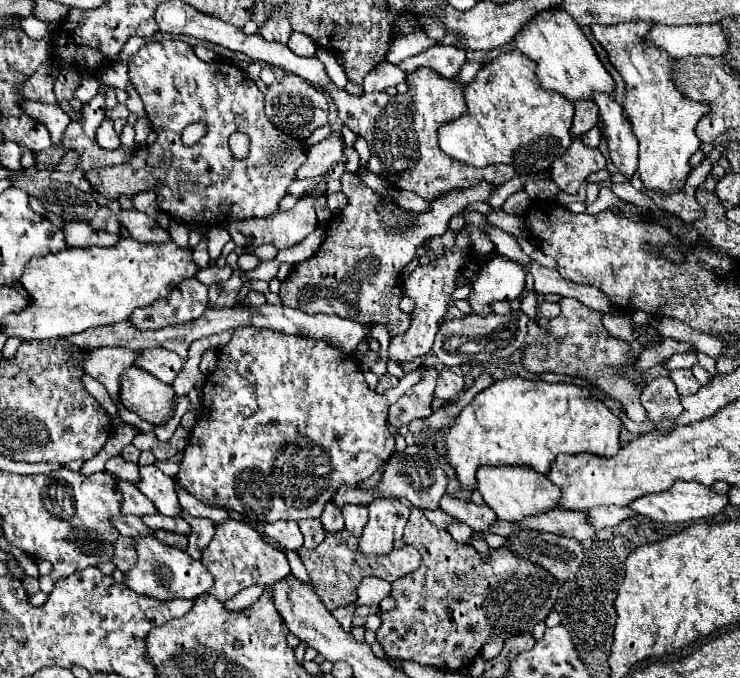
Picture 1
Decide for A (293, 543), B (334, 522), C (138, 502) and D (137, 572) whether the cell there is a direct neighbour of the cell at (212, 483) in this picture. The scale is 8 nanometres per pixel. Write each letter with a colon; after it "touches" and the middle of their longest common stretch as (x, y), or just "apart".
A: touches (279, 520)
B: touches (324, 505)
C: apart
D: apart

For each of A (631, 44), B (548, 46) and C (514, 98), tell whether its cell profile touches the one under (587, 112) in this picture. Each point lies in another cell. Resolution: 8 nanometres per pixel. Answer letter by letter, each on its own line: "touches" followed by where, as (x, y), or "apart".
A: apart
B: touches (583, 98)
C: touches (572, 119)

